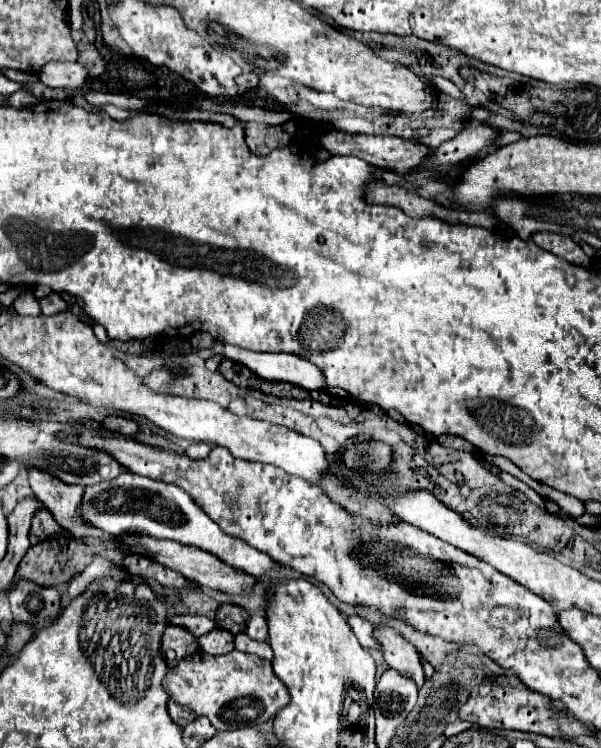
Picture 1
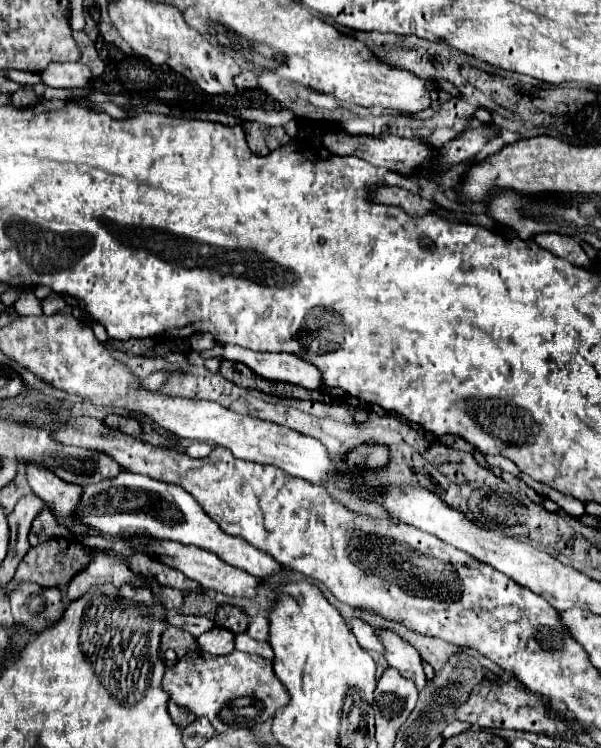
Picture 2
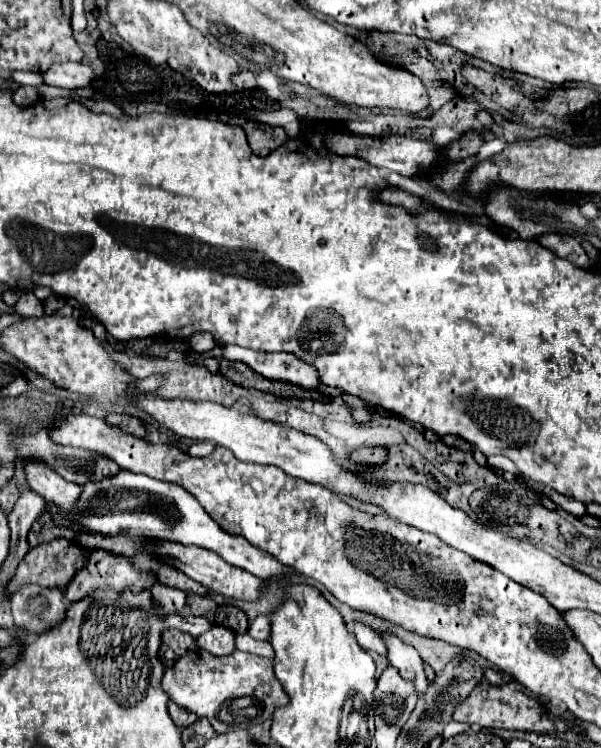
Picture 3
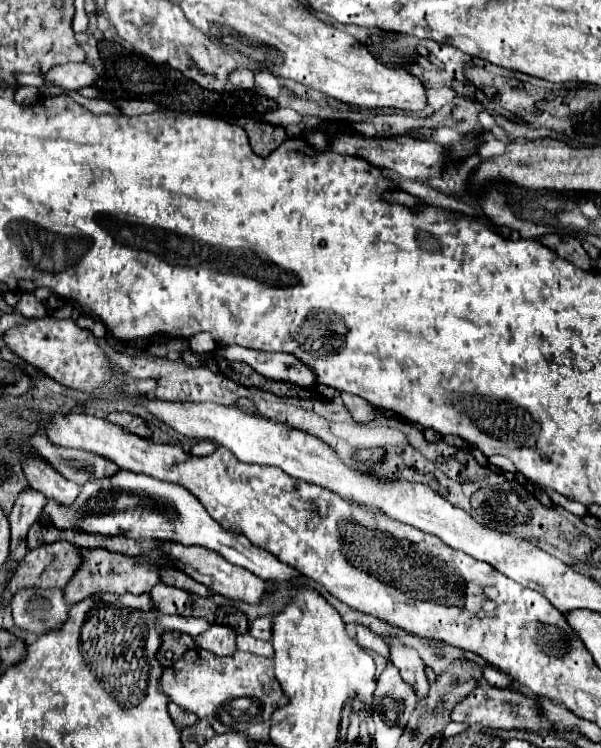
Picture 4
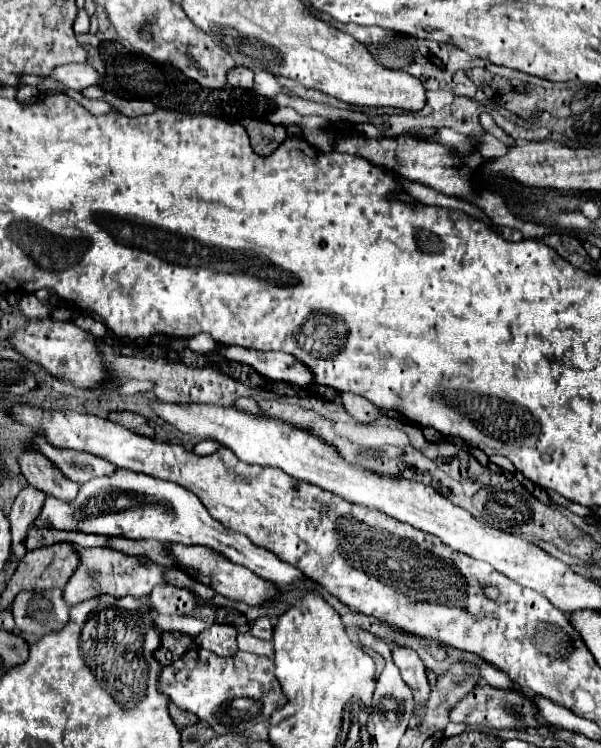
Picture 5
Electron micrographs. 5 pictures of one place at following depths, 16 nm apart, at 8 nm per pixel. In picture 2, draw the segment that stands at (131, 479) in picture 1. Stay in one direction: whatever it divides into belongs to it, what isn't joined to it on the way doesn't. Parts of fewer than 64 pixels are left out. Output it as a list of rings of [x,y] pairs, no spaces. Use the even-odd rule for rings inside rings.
[[[126,470],[110,480],[100,480],[100,484],[86,484],[82,498],[74,510],[74,518],[78,518],[84,526],[108,536],[146,536],[208,548],[210,552],[216,552],[224,562],[236,568],[244,568],[258,578],[266,578],[274,572],[284,570],[284,566],[278,564],[270,554],[254,548],[240,536],[226,534],[204,512],[204,508],[196,500],[192,500],[192,496],[184,488]]]

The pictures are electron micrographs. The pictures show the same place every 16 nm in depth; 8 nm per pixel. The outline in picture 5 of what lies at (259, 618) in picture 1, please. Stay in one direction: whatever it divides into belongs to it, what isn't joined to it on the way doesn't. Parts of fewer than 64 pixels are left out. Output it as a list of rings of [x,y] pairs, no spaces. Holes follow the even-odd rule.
[[[268,616],[258,618],[256,622],[252,622],[250,632],[252,632],[252,636],[256,636],[256,638],[262,638],[262,640],[272,640],[272,632],[274,632],[272,620],[270,620]]]

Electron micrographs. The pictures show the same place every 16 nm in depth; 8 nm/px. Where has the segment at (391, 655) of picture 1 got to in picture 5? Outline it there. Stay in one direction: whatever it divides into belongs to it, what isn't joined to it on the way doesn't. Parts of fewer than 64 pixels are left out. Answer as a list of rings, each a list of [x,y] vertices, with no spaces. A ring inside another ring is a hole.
[[[396,646],[392,652],[392,658],[394,658],[396,666],[400,668],[404,682],[410,686],[410,690],[414,694],[414,710],[416,710],[416,718],[420,720],[424,714],[426,702],[430,698],[430,684],[426,680],[426,668],[412,648]]]

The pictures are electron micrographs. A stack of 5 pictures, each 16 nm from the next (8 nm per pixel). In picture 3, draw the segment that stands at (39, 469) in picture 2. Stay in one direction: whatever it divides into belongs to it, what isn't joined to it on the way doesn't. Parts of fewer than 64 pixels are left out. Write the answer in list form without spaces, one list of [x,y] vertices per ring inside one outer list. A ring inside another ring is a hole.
[[[24,460],[24,472],[30,488],[38,494],[42,494],[48,502],[56,502],[62,510],[70,510],[72,504],[80,496],[80,486],[64,480],[52,468],[46,464],[40,464],[38,460]]]

